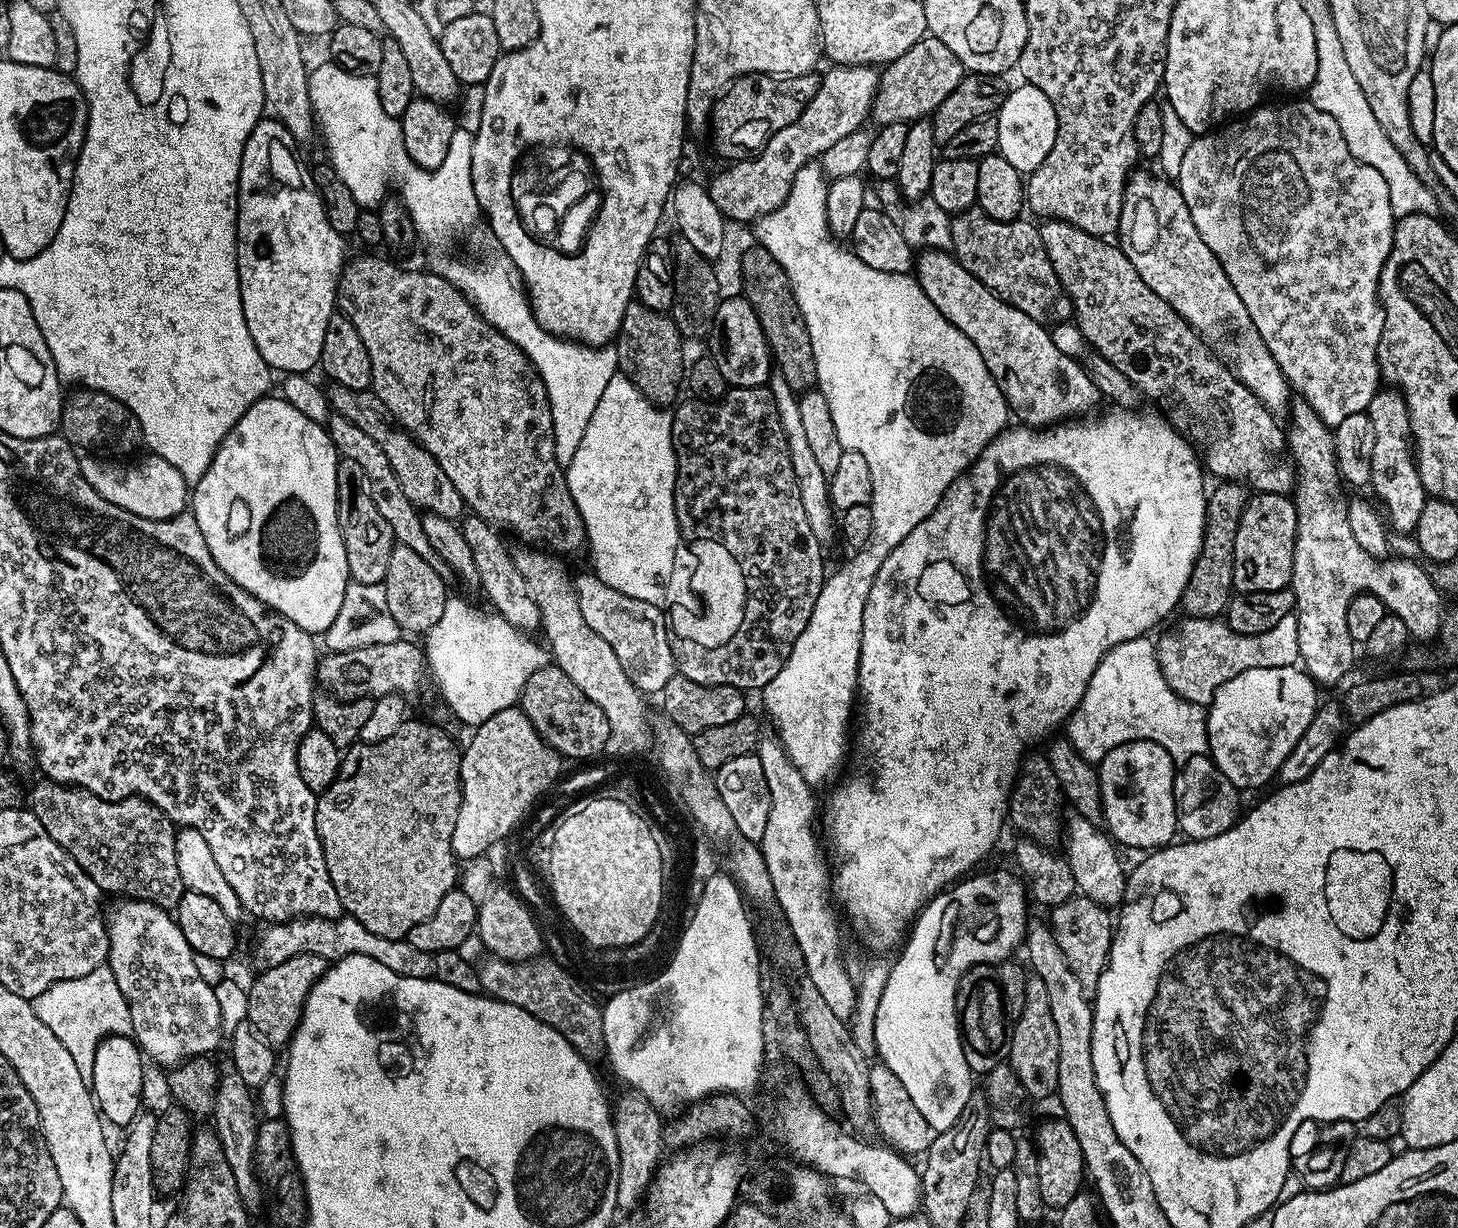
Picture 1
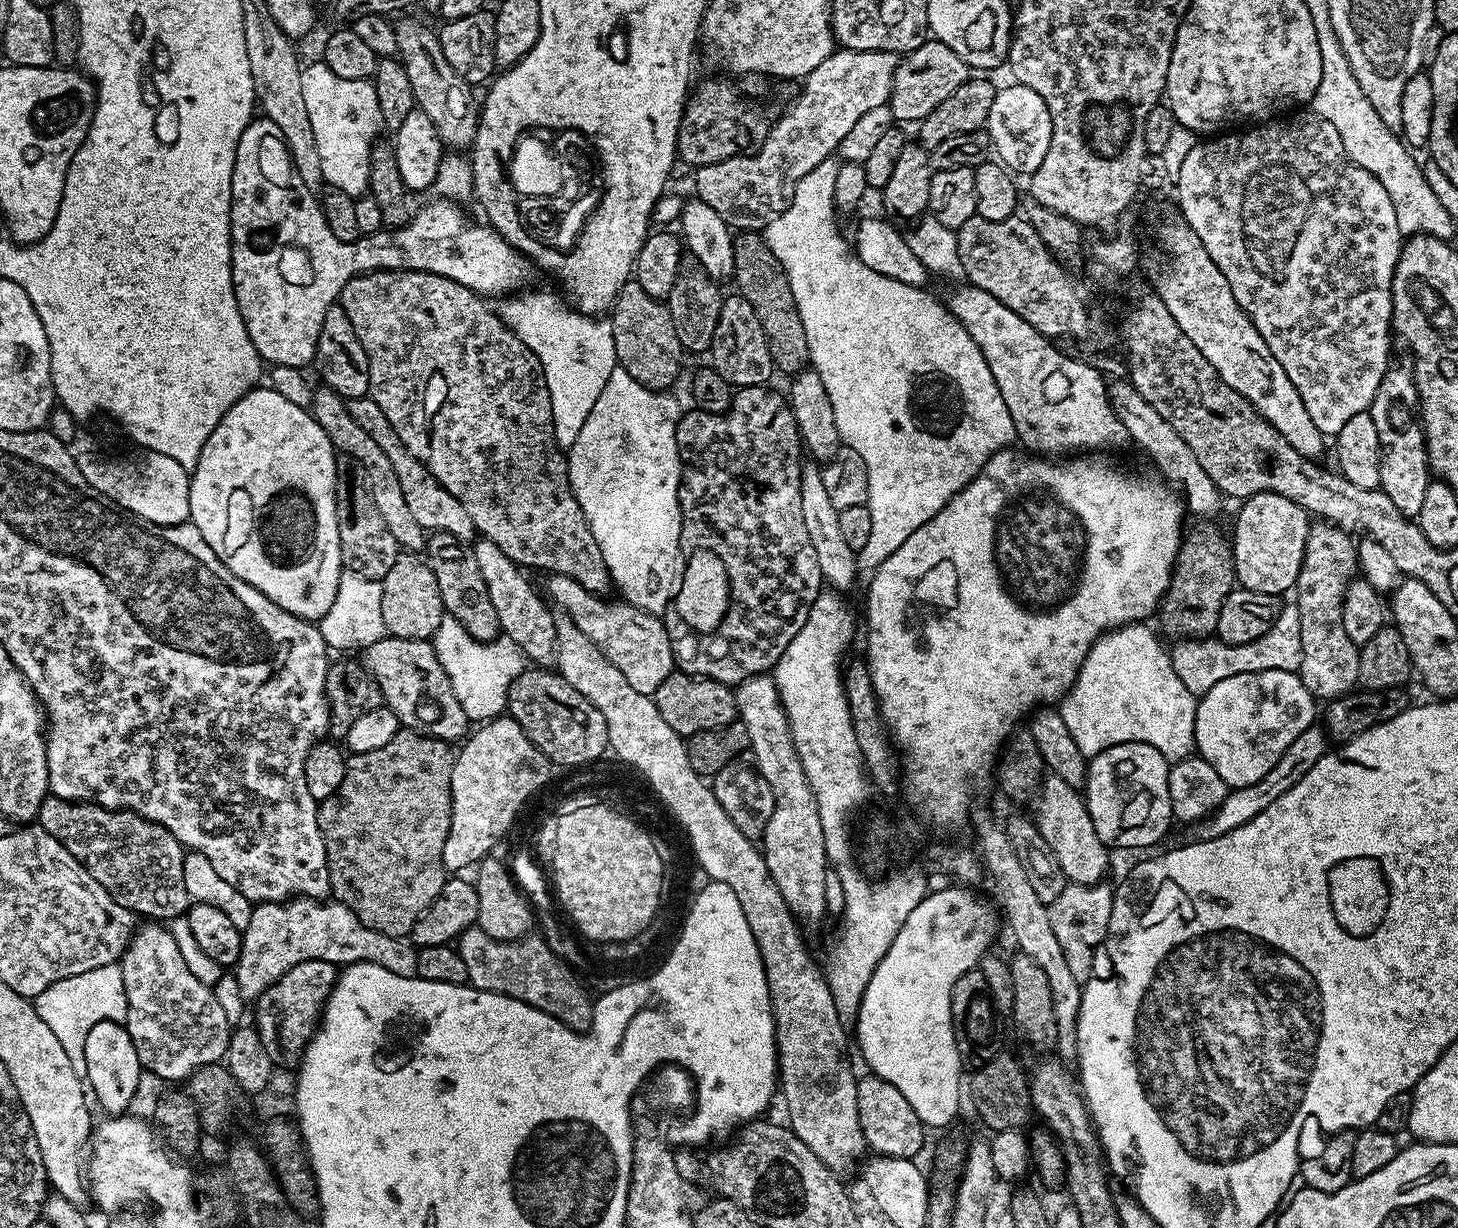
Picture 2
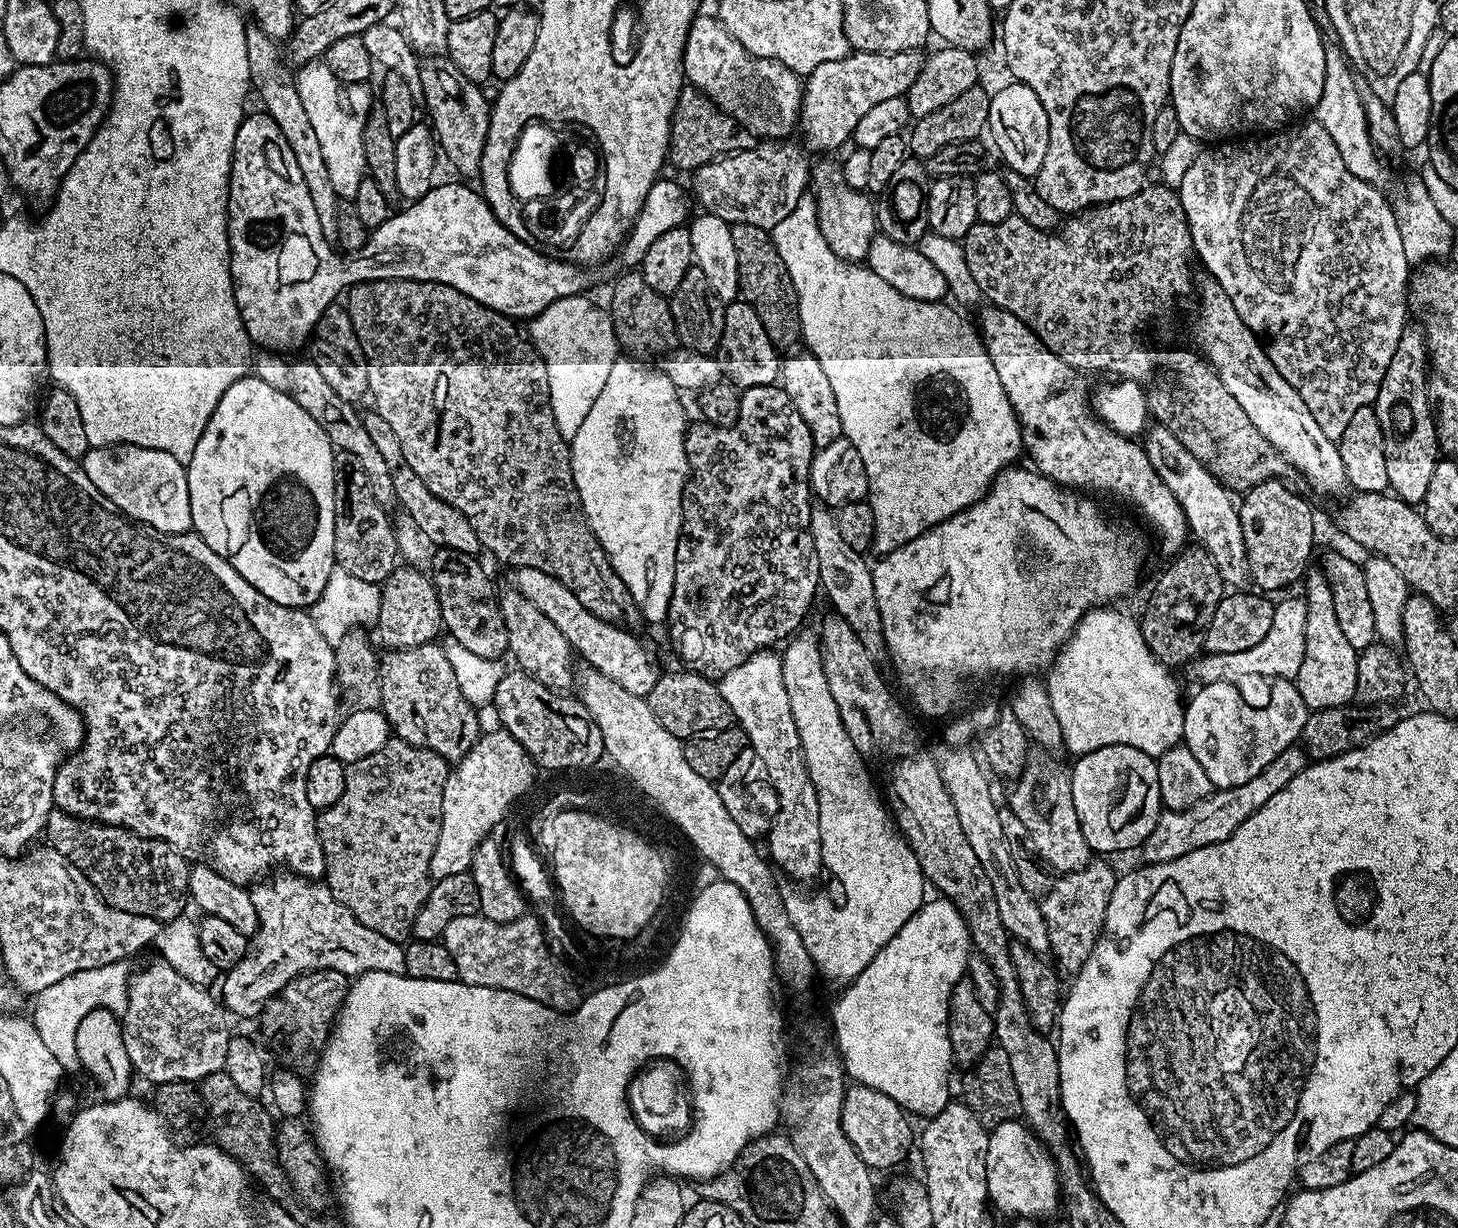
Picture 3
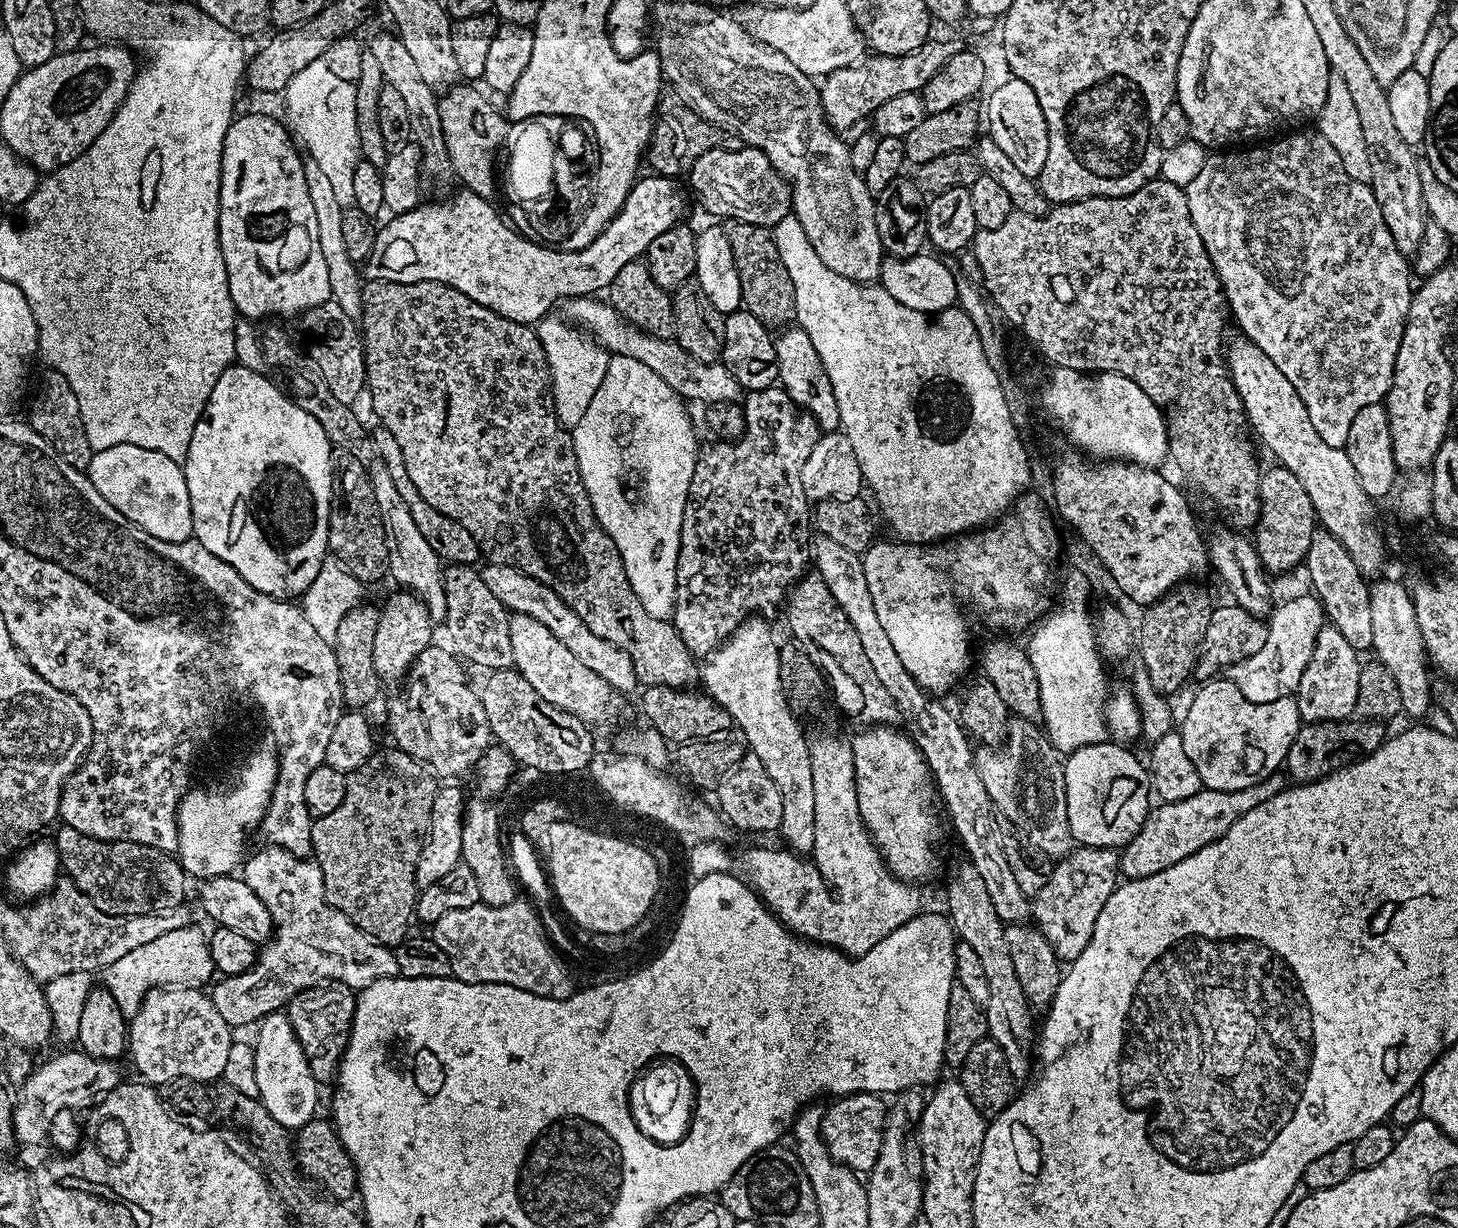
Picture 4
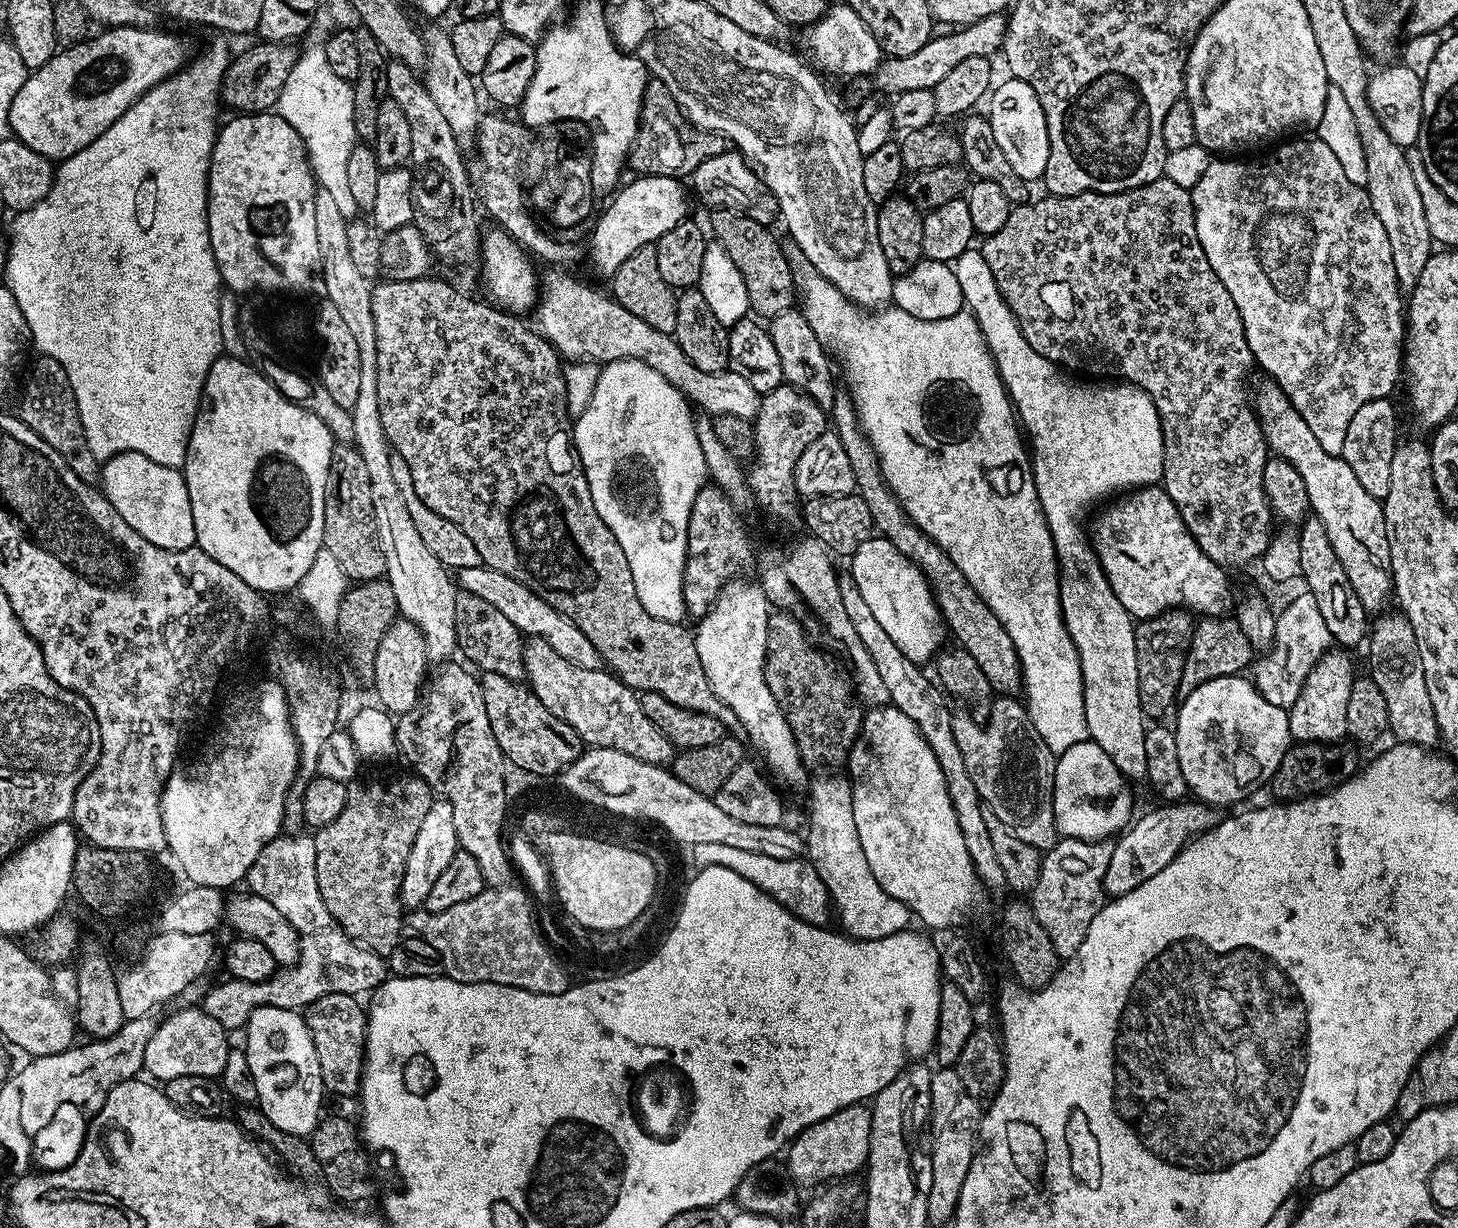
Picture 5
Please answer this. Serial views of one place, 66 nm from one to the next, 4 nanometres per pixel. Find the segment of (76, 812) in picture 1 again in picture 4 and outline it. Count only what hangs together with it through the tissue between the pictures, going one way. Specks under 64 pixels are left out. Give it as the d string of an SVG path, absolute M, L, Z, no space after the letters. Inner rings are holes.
M65 826L58 828L56 836L54 835L54 843L60 852L63 871L67 879L73 880L78 890L82 890L82 894L86 894L86 898L90 898L90 902L98 906L98 910L111 916L149 916L155 912L161 914L169 912L185 903L186 873L175 855L150 846L139 845L138 842L104 841Z

